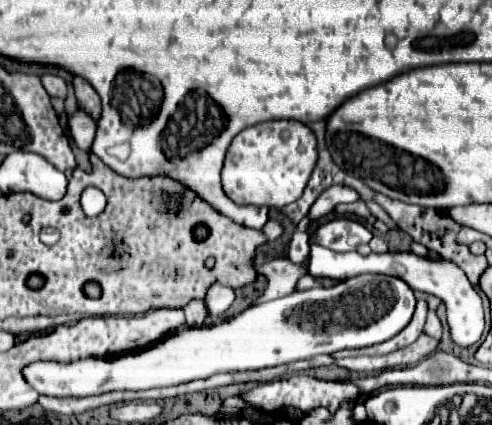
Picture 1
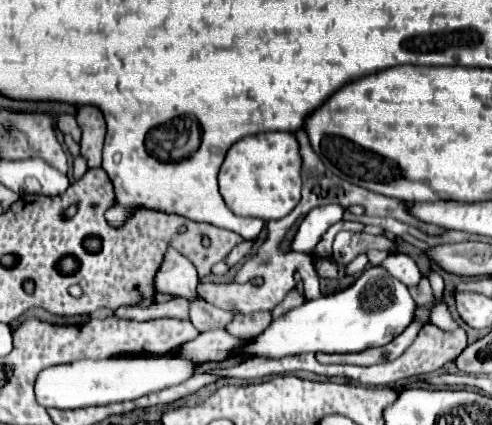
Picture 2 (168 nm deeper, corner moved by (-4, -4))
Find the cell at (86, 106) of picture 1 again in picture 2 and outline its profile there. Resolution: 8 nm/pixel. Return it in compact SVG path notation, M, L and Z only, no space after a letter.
M80 105L76 119L82 129L80 151L86 157L88 167L100 167L102 145L104 145L104 135L106 135L104 115L96 105Z

